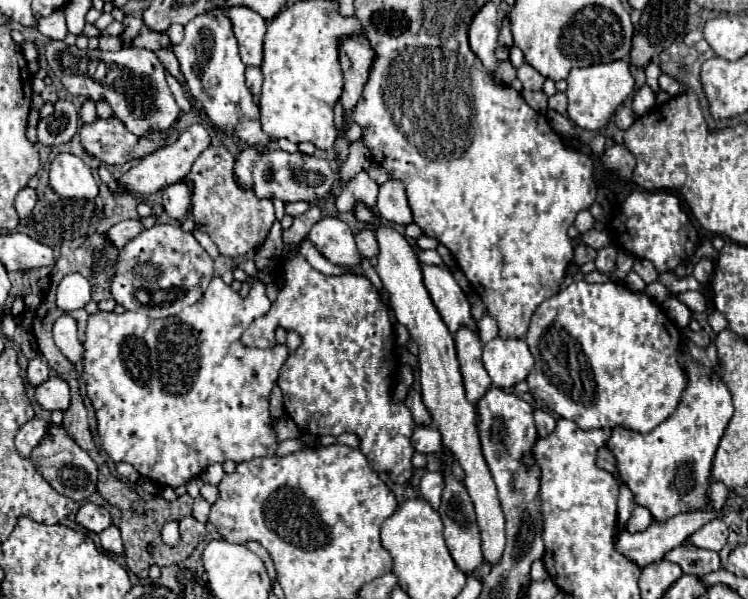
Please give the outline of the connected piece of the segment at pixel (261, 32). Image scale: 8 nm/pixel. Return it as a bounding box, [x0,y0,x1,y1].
[229,6,265,68]

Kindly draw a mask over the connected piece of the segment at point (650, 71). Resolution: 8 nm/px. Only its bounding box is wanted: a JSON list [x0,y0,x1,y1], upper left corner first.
[645,60,661,94]

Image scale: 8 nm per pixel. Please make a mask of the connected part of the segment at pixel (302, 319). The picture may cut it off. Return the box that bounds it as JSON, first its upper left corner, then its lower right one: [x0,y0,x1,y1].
[265,254,415,484]

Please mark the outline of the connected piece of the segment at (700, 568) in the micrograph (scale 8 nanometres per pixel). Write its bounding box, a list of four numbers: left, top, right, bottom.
[665,544,721,576]

